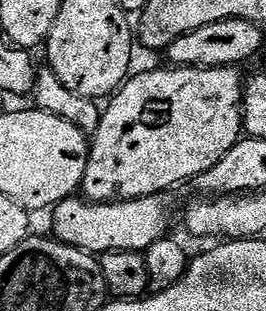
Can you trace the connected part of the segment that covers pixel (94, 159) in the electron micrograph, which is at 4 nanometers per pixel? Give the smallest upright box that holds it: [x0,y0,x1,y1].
[83,66,243,204]

